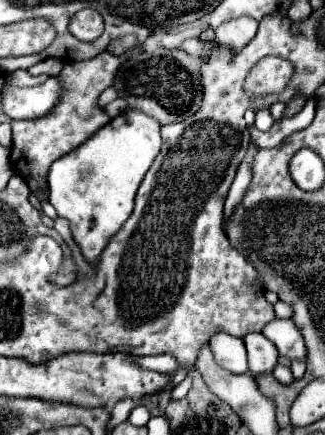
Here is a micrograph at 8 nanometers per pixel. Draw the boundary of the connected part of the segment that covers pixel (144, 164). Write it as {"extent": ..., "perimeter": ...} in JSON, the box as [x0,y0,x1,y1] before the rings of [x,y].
{"extent":[49,109,161,261],"perimeter":[[[139,109],[111,119],[75,151],[59,157],[49,171],[51,205],[71,223],[75,243],[87,261],[97,261],[105,243],[133,211],[133,199],[161,149],[161,123]]]}

